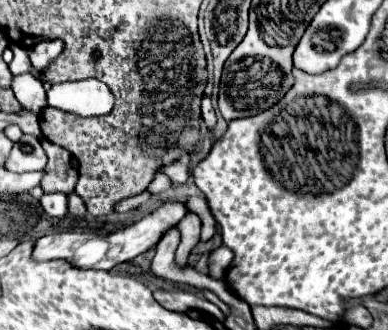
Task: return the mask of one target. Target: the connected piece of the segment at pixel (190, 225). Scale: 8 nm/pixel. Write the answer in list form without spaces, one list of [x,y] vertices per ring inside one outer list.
[[[188,212],[178,223],[177,227],[181,233],[180,247],[176,251],[176,263],[180,267],[186,267],[186,259],[190,255],[190,249],[200,241],[201,220],[192,212]]]

